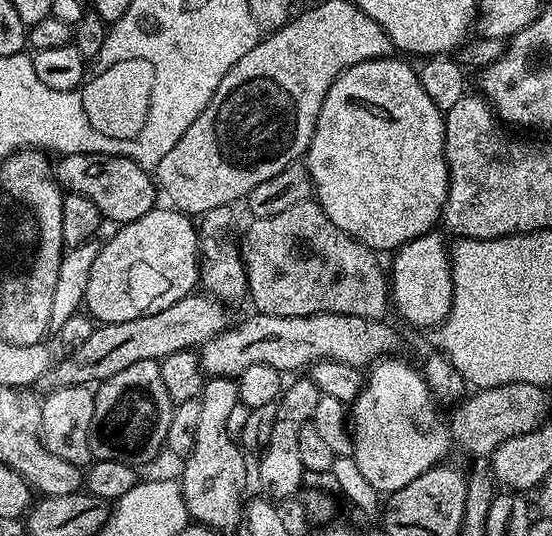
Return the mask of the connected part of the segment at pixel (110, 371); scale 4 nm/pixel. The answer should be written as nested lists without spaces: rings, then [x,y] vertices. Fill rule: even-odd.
[[[195,292],[176,300],[176,304],[160,312],[145,314],[136,320],[95,325],[92,336],[88,336],[84,344],[73,347],[67,353],[70,355],[66,360],[59,359],[53,369],[38,381],[37,389],[49,392],[69,386],[90,386],[116,376],[116,372],[124,372],[124,368],[131,364],[140,364],[140,360],[158,362],[172,352],[201,346],[231,325],[232,319],[226,310],[229,310],[227,303],[220,302],[205,292]]]

